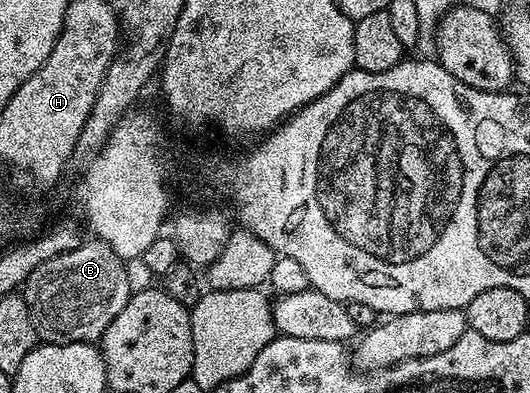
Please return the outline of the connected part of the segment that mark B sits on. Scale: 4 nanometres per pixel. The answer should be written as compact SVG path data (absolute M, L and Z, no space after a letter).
M84 239L77 250L69 250L41 262L33 274L29 274L21 294L29 306L29 318L37 330L40 341L49 344L89 344L102 341L105 330L131 297L133 285L127 277L128 265L103 240Z

